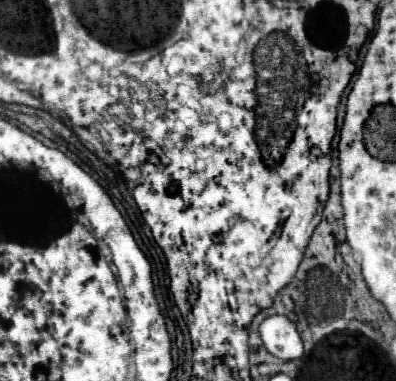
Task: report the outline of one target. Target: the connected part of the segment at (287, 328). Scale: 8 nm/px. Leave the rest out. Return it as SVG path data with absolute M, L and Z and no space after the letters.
M273 314L259 324L263 346L281 360L297 360L303 356L303 342L295 324L283 316Z

